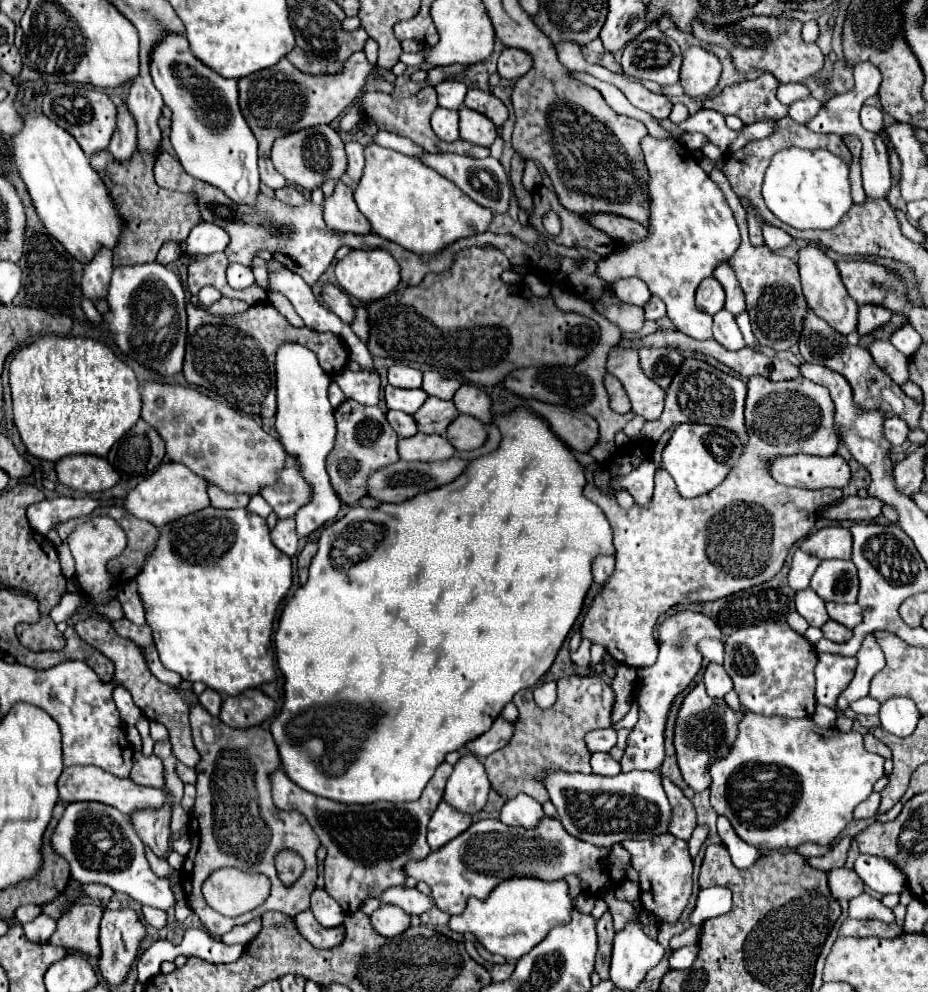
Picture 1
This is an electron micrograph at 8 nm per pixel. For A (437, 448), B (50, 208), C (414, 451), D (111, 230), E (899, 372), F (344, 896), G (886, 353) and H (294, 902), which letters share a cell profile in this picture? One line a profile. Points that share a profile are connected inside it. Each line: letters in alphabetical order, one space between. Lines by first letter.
A C
B D
E G
F
H

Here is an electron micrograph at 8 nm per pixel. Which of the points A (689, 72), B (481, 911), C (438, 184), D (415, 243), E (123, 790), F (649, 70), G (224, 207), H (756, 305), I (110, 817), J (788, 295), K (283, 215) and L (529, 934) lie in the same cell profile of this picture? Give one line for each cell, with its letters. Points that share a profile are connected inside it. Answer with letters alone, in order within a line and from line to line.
A
B L
C D
E
F
G K
H J
I

